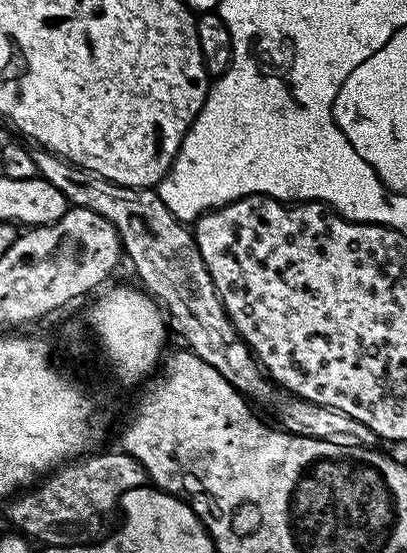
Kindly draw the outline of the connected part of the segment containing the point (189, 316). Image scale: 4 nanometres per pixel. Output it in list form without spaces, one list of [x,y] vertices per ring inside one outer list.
[[[37,147],[32,150],[32,154],[40,177],[51,183],[51,187],[59,187],[70,206],[95,211],[95,215],[103,215],[107,223],[117,228],[124,256],[133,264],[141,280],[138,281],[140,288],[161,306],[168,326],[186,341],[182,342],[190,353],[199,355],[203,363],[211,363],[211,367],[215,367],[215,371],[219,371],[219,375],[223,375],[223,379],[227,379],[227,383],[234,385],[250,402],[262,401],[270,405],[277,416],[276,424],[286,433],[330,441],[336,445],[347,445],[352,441],[368,447],[378,444],[379,439],[371,427],[359,423],[359,419],[351,419],[335,409],[294,397],[282,391],[266,376],[257,358],[249,350],[249,344],[231,323],[207,271],[207,263],[203,263],[203,255],[199,255],[196,236],[186,222],[175,219],[175,215],[167,211],[167,203],[163,203],[156,188],[136,189],[108,181],[63,160],[50,149]]]

